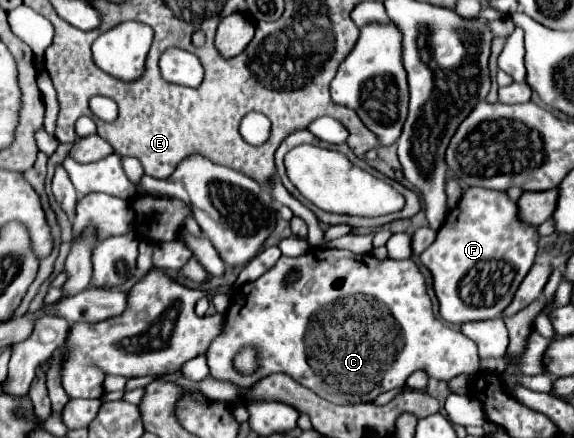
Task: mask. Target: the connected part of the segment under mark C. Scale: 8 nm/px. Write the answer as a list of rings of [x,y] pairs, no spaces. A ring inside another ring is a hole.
[[[316,247],[302,257],[280,257],[260,279],[236,289],[234,301],[226,309],[224,331],[208,347],[208,365],[214,379],[230,381],[244,389],[272,373],[286,373],[316,395],[338,405],[348,405],[362,401],[354,393],[366,393],[366,403],[372,403],[380,393],[406,385],[406,379],[418,369],[440,381],[450,381],[462,373],[474,375],[480,371],[480,357],[468,337],[432,313],[426,281],[416,263],[410,259],[376,261],[372,255]],[[290,273],[296,273],[296,281],[292,283],[286,281]],[[244,345],[256,345],[260,353],[260,369],[252,377],[236,373],[232,365],[236,351]]]

